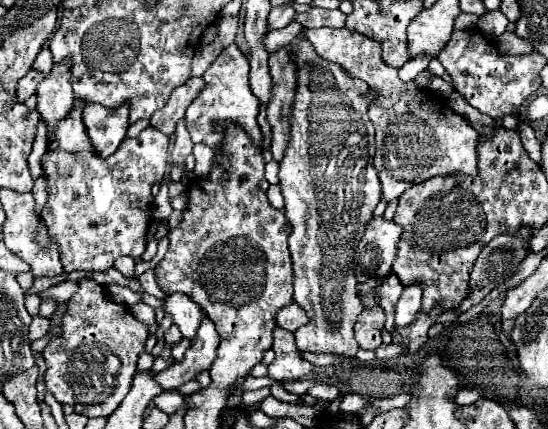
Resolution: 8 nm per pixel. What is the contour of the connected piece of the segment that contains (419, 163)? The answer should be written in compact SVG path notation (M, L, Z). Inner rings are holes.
M316 28L302 30L302 34L314 44L322 58L342 66L352 78L364 80L380 94L380 102L370 104L368 116L376 128L374 166L386 202L400 198L406 188L434 176L450 176L456 172L466 176L478 174L476 144L480 134L476 134L462 116L452 112L442 98L436 98L436 94L418 90L414 82L400 82L398 70L384 66L380 58L380 42L372 42L372 38L364 38L362 34L352 34L346 28Z

